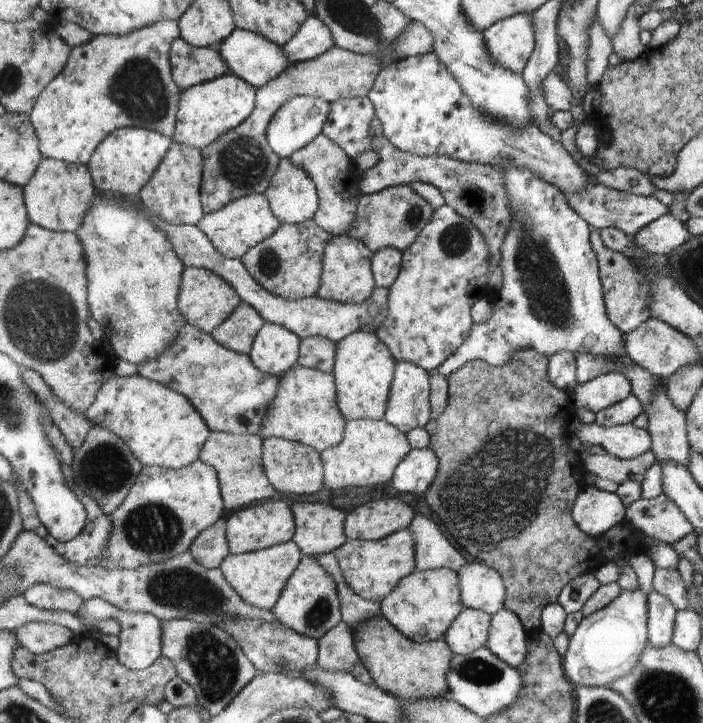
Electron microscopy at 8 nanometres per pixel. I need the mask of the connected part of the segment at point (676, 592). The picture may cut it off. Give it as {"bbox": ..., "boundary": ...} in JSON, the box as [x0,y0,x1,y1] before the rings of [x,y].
{"bbox":[652,567,687,611],"boundary":[[[655,567],[652,576],[652,589],[667,598],[676,611],[687,609],[685,584],[677,569]]]}

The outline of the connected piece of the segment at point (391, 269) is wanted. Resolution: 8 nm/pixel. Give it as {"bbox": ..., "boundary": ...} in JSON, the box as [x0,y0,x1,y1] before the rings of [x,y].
{"bbox":[372,248,404,289],"boundary":[[[382,248],[373,255],[372,269],[377,287],[390,289],[402,269],[404,252],[398,248]]]}

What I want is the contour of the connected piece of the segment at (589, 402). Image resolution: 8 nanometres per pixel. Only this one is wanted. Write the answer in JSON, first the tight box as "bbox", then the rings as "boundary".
{"bbox":[571,371,634,413],"boundary":[[[617,371],[579,384],[571,392],[576,408],[587,408],[594,413],[625,400],[629,395],[634,395],[632,383]]]}

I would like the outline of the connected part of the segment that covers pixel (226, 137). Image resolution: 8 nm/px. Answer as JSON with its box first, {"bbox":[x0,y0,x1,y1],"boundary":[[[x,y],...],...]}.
{"bbox":[201,45,384,215],"boundary":[[[335,45],[325,54],[319,56],[319,58],[298,62],[297,64],[293,63],[284,74],[277,76],[273,82],[267,83],[264,87],[258,89],[256,107],[253,114],[243,124],[224,134],[219,140],[216,140],[213,144],[202,150],[205,158],[201,189],[204,213],[206,215],[216,213],[233,201],[251,196],[252,194],[265,194],[269,185],[272,183],[273,177],[276,175],[282,159],[269,144],[268,128],[273,117],[280,111],[280,108],[284,104],[287,104],[295,97],[302,97],[303,95],[321,97],[330,103],[344,98],[367,97],[376,83],[377,75],[380,74],[380,70],[384,66],[381,58],[382,56],[379,53],[371,53],[370,55],[360,54],[353,51],[346,51]]]}

